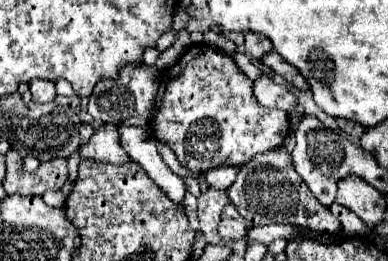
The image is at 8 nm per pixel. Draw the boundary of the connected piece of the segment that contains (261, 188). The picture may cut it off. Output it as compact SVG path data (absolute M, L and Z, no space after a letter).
M284 146L270 150L268 154L258 154L252 158L252 162L246 162L236 182L228 190L232 204L236 210L250 220L254 226L264 224L292 224L292 226L308 226L318 232L328 234L340 234L340 222L328 212L326 206L322 206L316 196L308 190L306 182L296 174L292 166L292 156L286 152Z

